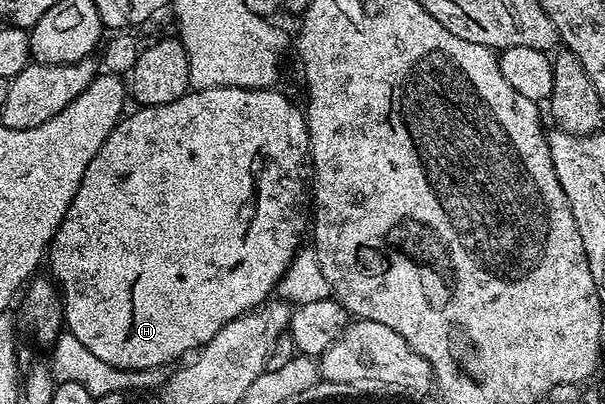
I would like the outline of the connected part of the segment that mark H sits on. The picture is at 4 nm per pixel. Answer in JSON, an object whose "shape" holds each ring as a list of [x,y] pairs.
{"shape":[[[199,88],[187,92],[185,96],[176,98],[176,102],[168,102],[164,106],[139,107],[134,110],[138,112],[132,113],[130,117],[127,115],[125,118],[119,119],[118,124],[108,134],[104,146],[100,146],[96,158],[92,158],[92,162],[88,162],[88,170],[84,170],[84,178],[80,182],[80,190],[76,190],[76,198],[72,198],[72,206],[68,206],[68,214],[64,214],[64,222],[60,222],[60,226],[54,235],[54,241],[49,246],[48,264],[50,260],[51,272],[49,272],[49,275],[54,283],[58,285],[58,290],[62,297],[62,314],[65,327],[73,336],[80,338],[80,342],[84,342],[84,346],[88,346],[88,350],[92,350],[92,354],[96,354],[96,358],[100,358],[103,362],[108,362],[108,366],[139,372],[145,368],[165,368],[173,365],[173,360],[180,359],[185,352],[191,351],[190,353],[193,353],[195,350],[202,348],[203,345],[209,343],[222,327],[227,326],[234,319],[240,318],[246,312],[253,311],[259,305],[263,305],[271,299],[272,293],[282,281],[282,275],[290,268],[290,263],[294,261],[294,256],[303,243],[302,231],[305,228],[307,231],[308,228],[308,216],[307,213],[306,216],[302,213],[302,207],[305,204],[307,207],[308,204],[307,180],[308,161],[310,159],[310,135],[306,129],[306,118],[303,109],[299,105],[297,108],[296,105],[290,104],[289,98],[278,91],[274,88]]]}

